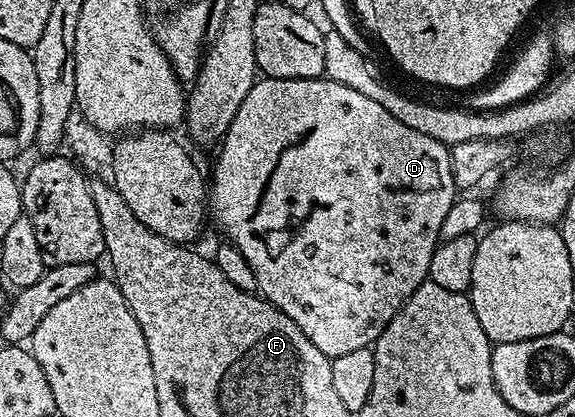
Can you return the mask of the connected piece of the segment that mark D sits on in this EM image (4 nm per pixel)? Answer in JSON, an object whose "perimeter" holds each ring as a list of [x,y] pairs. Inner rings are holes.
{"perimeter":[[[321,76],[261,77],[252,85],[250,92],[246,92],[246,100],[242,100],[242,108],[238,108],[234,120],[230,120],[230,128],[224,133],[218,149],[220,159],[212,170],[212,178],[210,174],[210,218],[224,229],[223,237],[236,245],[242,256],[246,256],[246,264],[250,264],[250,272],[254,272],[256,290],[282,312],[286,312],[286,316],[290,316],[290,320],[294,320],[302,332],[306,332],[306,340],[310,340],[310,344],[317,346],[330,359],[375,344],[404,301],[427,279],[430,256],[434,256],[441,241],[442,220],[446,220],[446,212],[450,212],[458,200],[450,147],[434,140],[434,136],[406,128],[406,124],[390,116],[390,112],[386,112],[378,100],[370,100],[370,96],[354,92],[347,81]]]}

